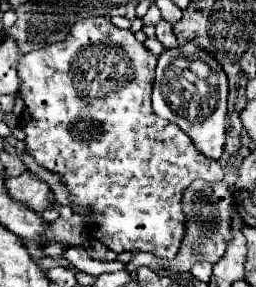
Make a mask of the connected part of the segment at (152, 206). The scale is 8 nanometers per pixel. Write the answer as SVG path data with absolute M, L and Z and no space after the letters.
M87 17L87 19L73 25L73 29L65 41L31 51L19 59L19 65L17 65L19 79L21 79L19 95L23 97L23 101L27 105L25 113L21 113L19 125L25 131L25 153L31 155L47 171L57 173L61 177L61 181L67 185L73 213L83 215L85 225L87 225L93 239L101 241L105 247L109 247L115 253L145 251L145 253L153 253L161 259L173 259L179 251L179 245L181 245L181 239L185 233L185 215L181 209L183 191L189 187L189 183L193 179L205 179L205 181L223 179L223 169L217 161L207 161L207 157L199 157L199 153L195 153L195 149L191 145L191 139L183 131L179 131L175 123L165 121L153 113L151 89L153 89L153 79L155 79L155 67L157 67L157 57L153 57L153 53L147 53L143 43L139 43L131 31L117 29L105 17Z

